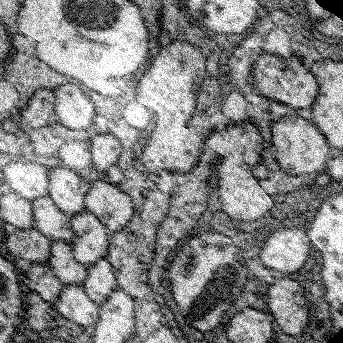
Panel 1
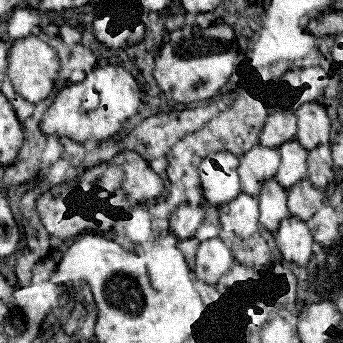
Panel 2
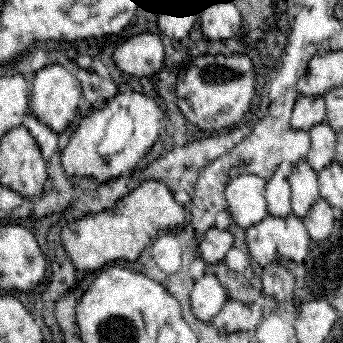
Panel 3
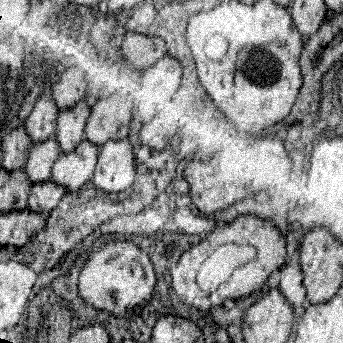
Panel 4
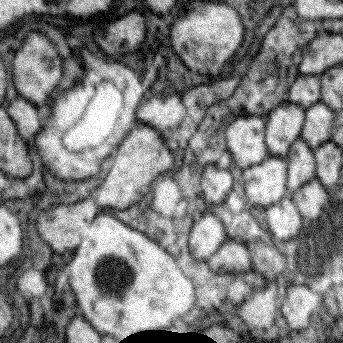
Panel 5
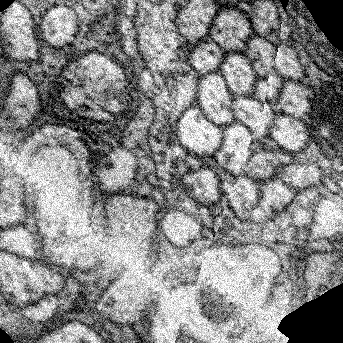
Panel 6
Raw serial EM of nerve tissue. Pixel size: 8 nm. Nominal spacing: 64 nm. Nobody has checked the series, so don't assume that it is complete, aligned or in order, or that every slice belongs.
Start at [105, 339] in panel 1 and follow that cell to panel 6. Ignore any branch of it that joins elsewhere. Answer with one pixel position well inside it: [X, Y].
[196, 15]

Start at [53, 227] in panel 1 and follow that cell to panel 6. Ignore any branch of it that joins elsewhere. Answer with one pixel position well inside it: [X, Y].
[250, 111]

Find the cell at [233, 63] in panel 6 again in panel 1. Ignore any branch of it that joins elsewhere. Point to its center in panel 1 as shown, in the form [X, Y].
[60, 261]

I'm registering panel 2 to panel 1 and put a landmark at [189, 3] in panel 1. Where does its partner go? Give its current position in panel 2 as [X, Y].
[16, 250]

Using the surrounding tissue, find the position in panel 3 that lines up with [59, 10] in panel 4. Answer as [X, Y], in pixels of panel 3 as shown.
[330, 288]

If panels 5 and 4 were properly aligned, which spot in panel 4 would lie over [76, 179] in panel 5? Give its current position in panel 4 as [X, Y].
[262, 210]

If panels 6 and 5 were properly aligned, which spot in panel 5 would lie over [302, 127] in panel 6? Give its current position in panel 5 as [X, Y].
[297, 221]

